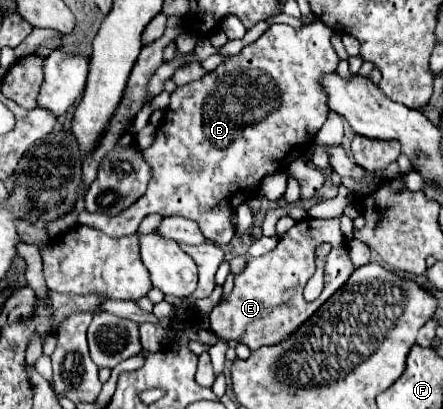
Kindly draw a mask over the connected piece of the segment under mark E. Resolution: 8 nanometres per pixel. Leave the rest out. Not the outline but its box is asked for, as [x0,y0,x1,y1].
[211,218,355,350]

